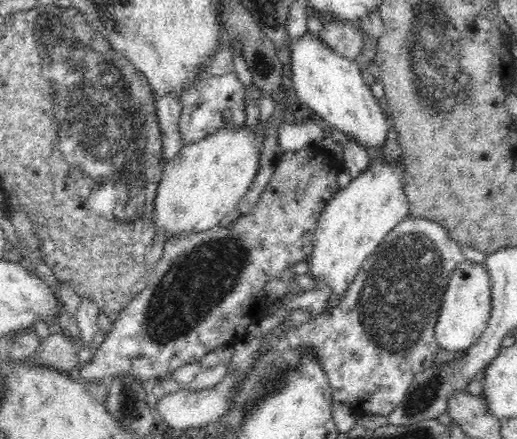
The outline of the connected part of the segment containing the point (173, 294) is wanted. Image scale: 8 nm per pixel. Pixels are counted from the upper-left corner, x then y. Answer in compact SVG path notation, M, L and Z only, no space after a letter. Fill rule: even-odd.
M315 146L284 152L252 212L241 215L226 227L168 237L148 286L124 305L111 331L106 334L99 349L94 351L94 358L90 363L80 365L76 379L85 384L104 379L120 380L124 376L143 383L150 379L161 380L186 364L200 362L203 356L217 351L219 347L244 339L248 326L265 317L270 299L264 291L265 284L280 278L285 268L308 260L312 254L320 215L326 203L340 189L336 180L326 179L332 174L331 162Z

